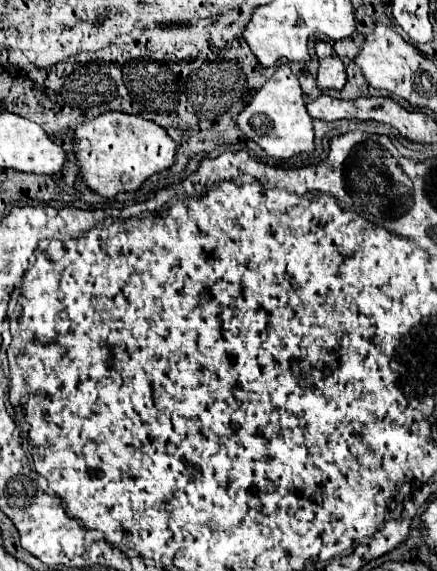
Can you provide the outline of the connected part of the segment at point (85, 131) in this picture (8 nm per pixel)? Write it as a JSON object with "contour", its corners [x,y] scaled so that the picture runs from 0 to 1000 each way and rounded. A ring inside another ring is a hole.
{"contour":[[[240,194],[222,208],[172,222],[167,236],[167,268],[181,282],[185,317],[236,345],[318,331],[332,313],[400,285],[400,261],[400,247],[359,215],[277,194]]]}

